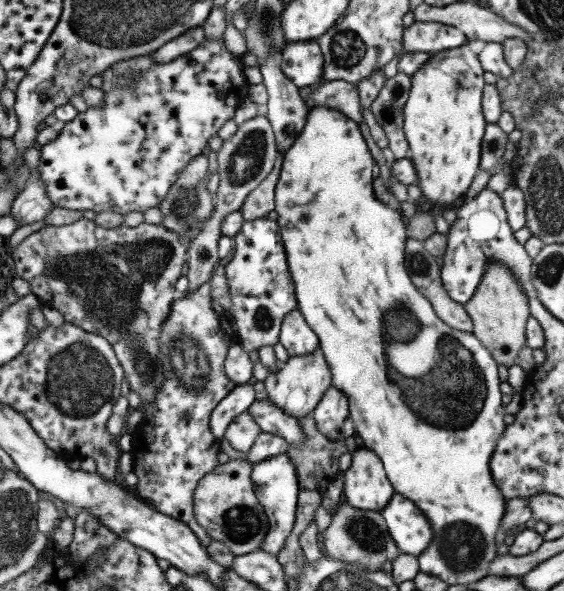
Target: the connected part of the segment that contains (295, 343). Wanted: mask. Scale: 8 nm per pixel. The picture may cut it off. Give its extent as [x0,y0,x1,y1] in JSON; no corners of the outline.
[278,309,319,357]

